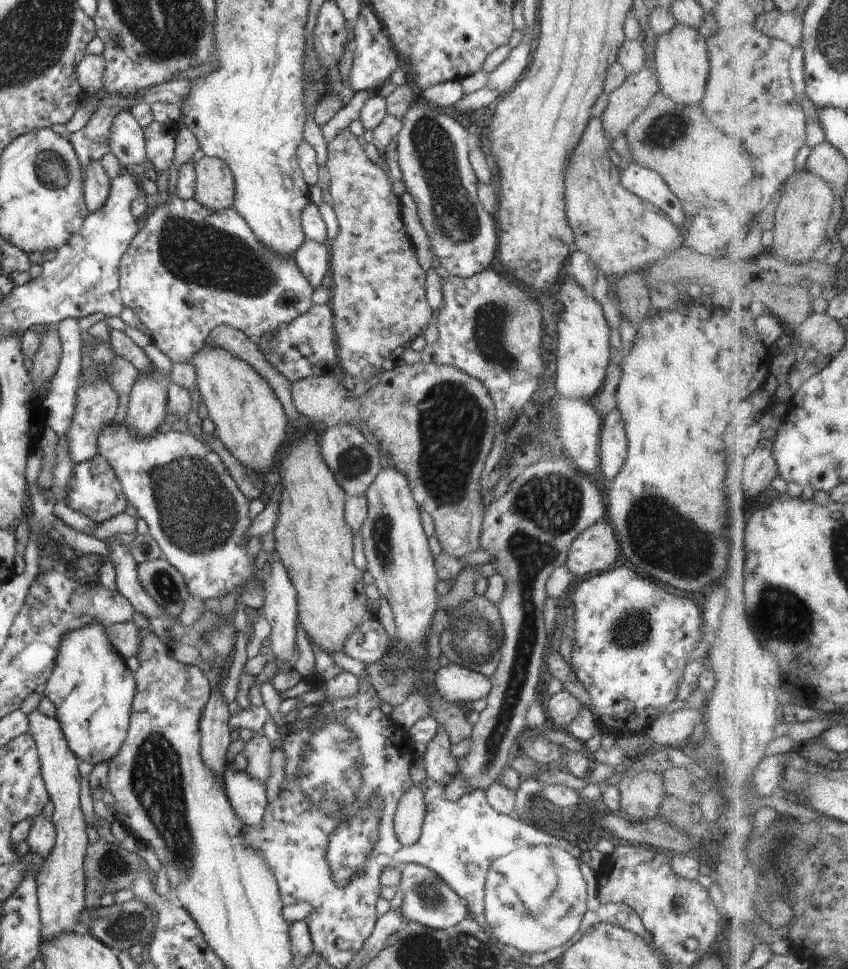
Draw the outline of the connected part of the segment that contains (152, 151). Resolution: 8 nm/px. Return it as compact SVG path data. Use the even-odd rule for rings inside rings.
M152 121L143 128L143 135L146 139L147 160L154 164L154 170L164 170L172 166L174 160L174 140L177 135L175 125L165 125Z

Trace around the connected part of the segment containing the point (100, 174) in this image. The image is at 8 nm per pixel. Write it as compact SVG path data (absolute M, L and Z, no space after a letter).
M90 161L83 178L83 195L89 212L99 209L109 195L111 180L99 161Z

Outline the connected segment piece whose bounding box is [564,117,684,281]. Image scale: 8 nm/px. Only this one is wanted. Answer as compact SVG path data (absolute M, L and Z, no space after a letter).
M590 118L564 175L565 213L577 250L587 254L599 270L615 281L620 275L645 270L673 253L684 245L684 234L659 208L620 184L620 174L608 157L610 149L612 143L602 119Z

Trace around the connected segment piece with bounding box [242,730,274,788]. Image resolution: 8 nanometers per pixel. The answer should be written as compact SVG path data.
M260 730L255 733L254 740L245 743L242 753L247 758L248 764L245 771L256 780L259 780L266 788L266 782L270 778L270 758L274 750L272 742L263 735Z

